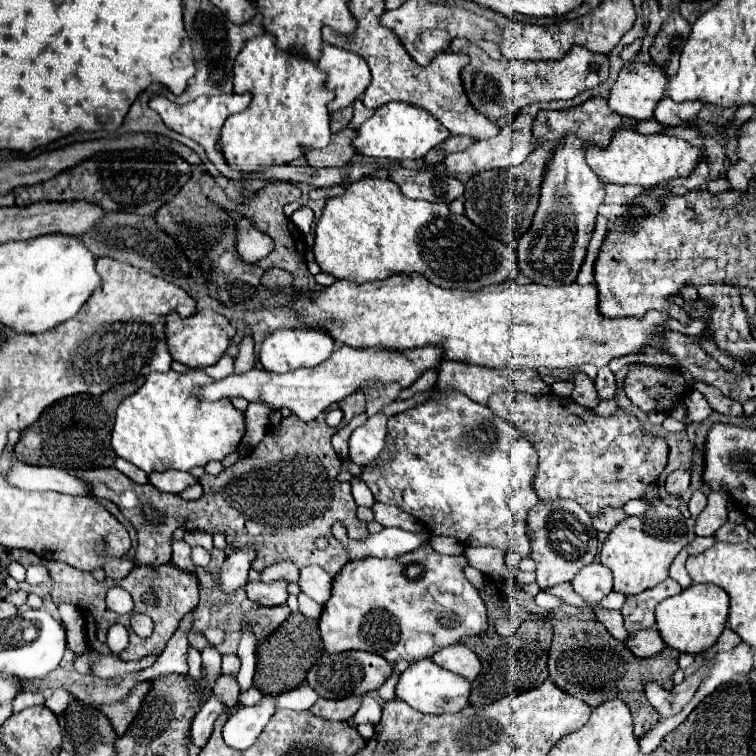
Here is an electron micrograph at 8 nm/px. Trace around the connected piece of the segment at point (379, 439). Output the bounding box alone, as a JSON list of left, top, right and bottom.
[350,412,388,466]

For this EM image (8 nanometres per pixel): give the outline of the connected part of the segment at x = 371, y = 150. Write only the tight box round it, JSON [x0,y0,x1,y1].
[352,102,450,160]

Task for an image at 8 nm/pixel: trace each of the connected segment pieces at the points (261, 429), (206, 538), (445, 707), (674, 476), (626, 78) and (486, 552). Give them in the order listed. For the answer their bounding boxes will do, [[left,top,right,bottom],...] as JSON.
[[238,402,272,456],[184,530,212,550],[396,660,470,714],[664,470,690,496],[608,64,668,120],[464,546,510,576]]

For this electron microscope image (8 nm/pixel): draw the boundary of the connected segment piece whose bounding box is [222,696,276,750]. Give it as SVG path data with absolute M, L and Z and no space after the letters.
M264 696L258 706L244 706L240 712L230 716L222 728L224 742L234 750L250 748L274 714L274 702L274 696Z

